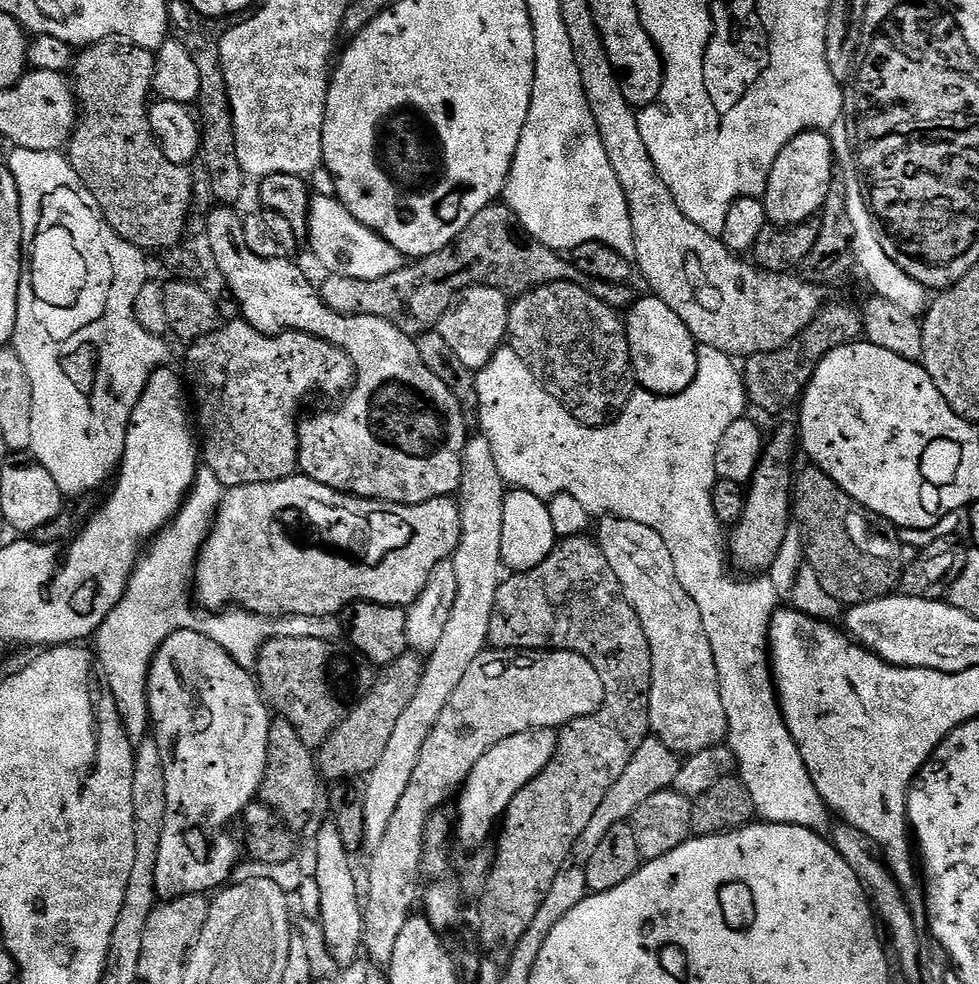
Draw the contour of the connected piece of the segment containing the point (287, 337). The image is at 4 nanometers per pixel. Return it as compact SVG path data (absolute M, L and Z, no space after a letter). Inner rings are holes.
M236 318L233 324L217 327L208 336L202 336L199 340L191 345L192 348L188 352L188 357L184 360L184 368L188 371L188 380L186 376L186 384L190 389L190 396L196 399L196 408L194 404L194 416L200 419L200 428L198 424L198 432L202 437L202 460L208 463L210 471L216 475L215 483L217 485L224 484L225 489L237 488L238 486L250 486L251 484L265 484L266 482L278 482L286 479L287 476L295 476L298 472L300 463L300 429L298 421L301 419L300 403L304 400L304 395L311 390L312 384L316 388L321 388L328 396L339 397L341 394L347 393L351 388L354 379L354 369L352 360L341 348L335 348L330 342L326 342L317 336L311 336L305 332L280 332L277 336L268 336L264 332L254 330L254 326L245 324L243 319ZM304 368L312 368L312 380L308 377L308 372Z

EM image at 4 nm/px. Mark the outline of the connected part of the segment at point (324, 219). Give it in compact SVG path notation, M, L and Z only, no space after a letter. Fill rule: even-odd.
M331 195L320 196L308 205L308 240L316 260L325 268L325 273L346 278L373 280L394 274L406 265L406 257L397 248L386 243L377 232L371 232L346 210L339 199ZM332 199L332 200L331 200Z

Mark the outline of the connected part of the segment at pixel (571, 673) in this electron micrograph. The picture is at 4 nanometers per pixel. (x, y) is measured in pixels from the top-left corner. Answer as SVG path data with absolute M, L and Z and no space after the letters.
M485 650L481 656L470 662L470 670L462 674L462 682L458 682L458 690L446 702L434 730L430 730L430 738L426 738L426 746L422 746L422 754L418 758L418 766L414 766L414 774L410 774L410 786L406 786L406 794L398 802L398 810L394 810L394 818L390 818L390 826L386 826L386 834L382 834L380 843L375 845L372 861L368 864L368 877L363 877L359 885L360 907L364 909L363 951L369 952L380 966L387 965L394 954L394 942L397 935L402 934L402 926L406 926L408 917L413 915L412 903L417 903L416 883L422 877L423 847L425 841L425 825L437 811L435 809L447 798L448 792L455 793L463 785L464 780L474 770L474 762L490 750L490 746L498 746L502 738L510 738L510 734L522 734L531 728L551 728L559 730L564 725L583 716L589 716L604 705L604 683L582 658L573 652L553 652L551 650Z

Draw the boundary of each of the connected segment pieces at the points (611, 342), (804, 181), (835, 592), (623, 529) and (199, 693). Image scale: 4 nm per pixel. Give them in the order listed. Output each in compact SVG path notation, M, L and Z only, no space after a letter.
M568 280L547 284L541 288L535 288L529 292L523 292L521 296L515 297L508 305L508 335L507 343L526 362L526 366L534 374L534 378L558 401L572 417L580 424L586 425L587 428L598 428L601 424L609 423L619 413L620 409L626 406L628 397L634 391L634 377L632 374L632 359L630 358L630 346L628 345L628 334L626 324L623 319L618 317L617 309L612 308L609 304L603 304L598 298L594 298L588 293L584 284L571 284Z
M803 132L798 134L774 158L774 166L768 175L768 185L762 197L765 217L773 225L789 228L813 219L823 209L832 180L832 140L828 132Z
M807 467L795 473L791 515L804 539L807 567L812 568L818 582L822 582L822 590L826 590L826 594L830 594L840 606L874 602L893 595L906 567L906 559L900 553L901 545L875 532L873 517L822 469Z
M607 515L599 524L598 543L602 554L606 554L606 562L610 570L614 570L626 602L634 610L634 614L638 614L638 622L642 622L646 642L650 646L652 685L648 688L646 711L655 739L662 741L671 752L684 758L698 754L702 750L721 747L728 735L728 719L720 697L714 654L710 650L710 642L706 638L698 606L694 606L690 594L682 590L674 574L674 562L670 558L670 550L666 550L666 542L662 542L662 538L658 538L658 534L650 530L650 526L622 520L618 516Z
M178 630L162 642L148 670L146 695L150 732L165 768L168 815L168 832L161 832L164 848L158 848L160 888L155 895L165 901L181 894L204 894L209 891L207 888L219 889L227 881L229 869L238 863L235 846L219 844L219 834L212 831L230 823L252 799L257 799L267 769L270 708L253 673L238 666L218 642L210 642L206 634L194 630Z

